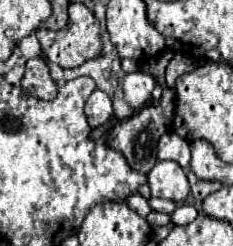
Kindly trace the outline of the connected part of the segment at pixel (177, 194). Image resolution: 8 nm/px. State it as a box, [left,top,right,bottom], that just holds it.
[148,160,190,202]

